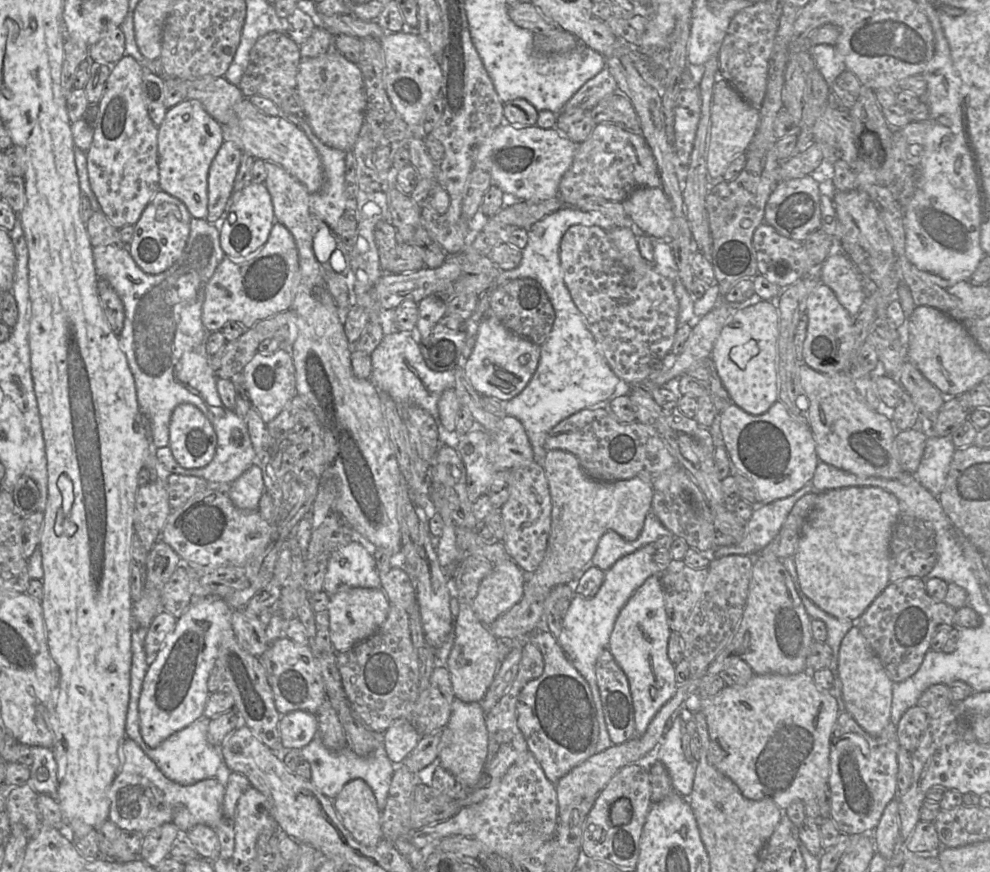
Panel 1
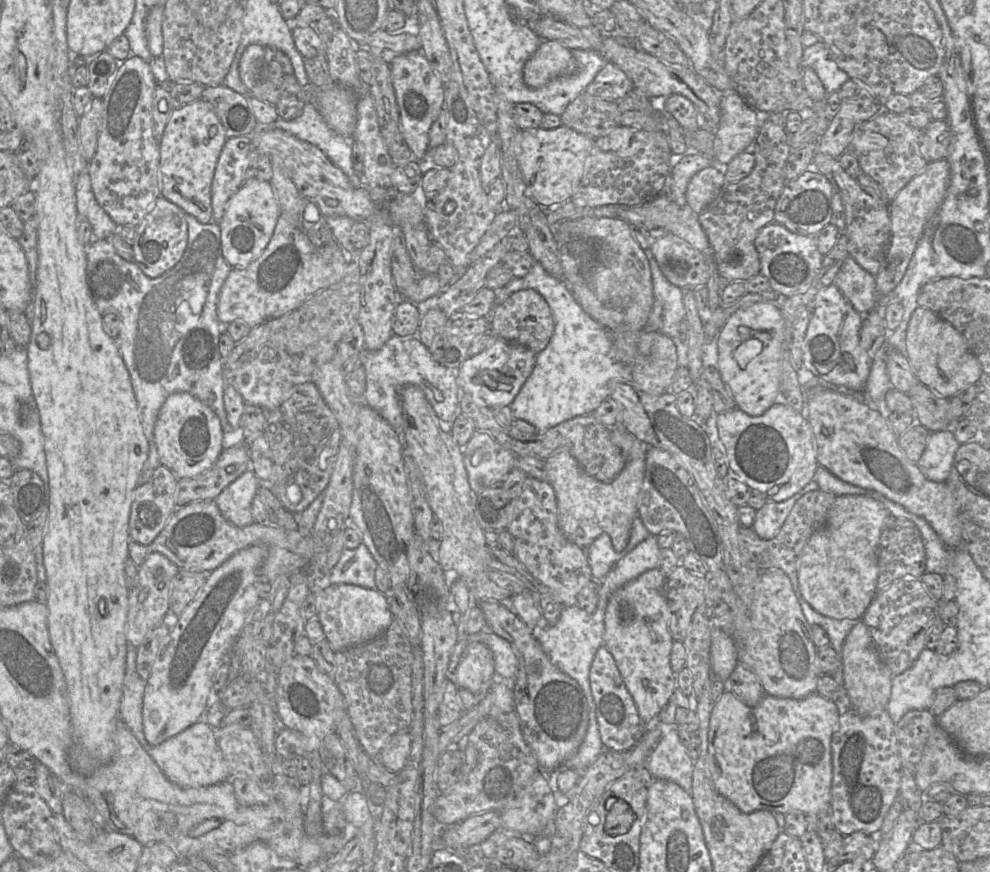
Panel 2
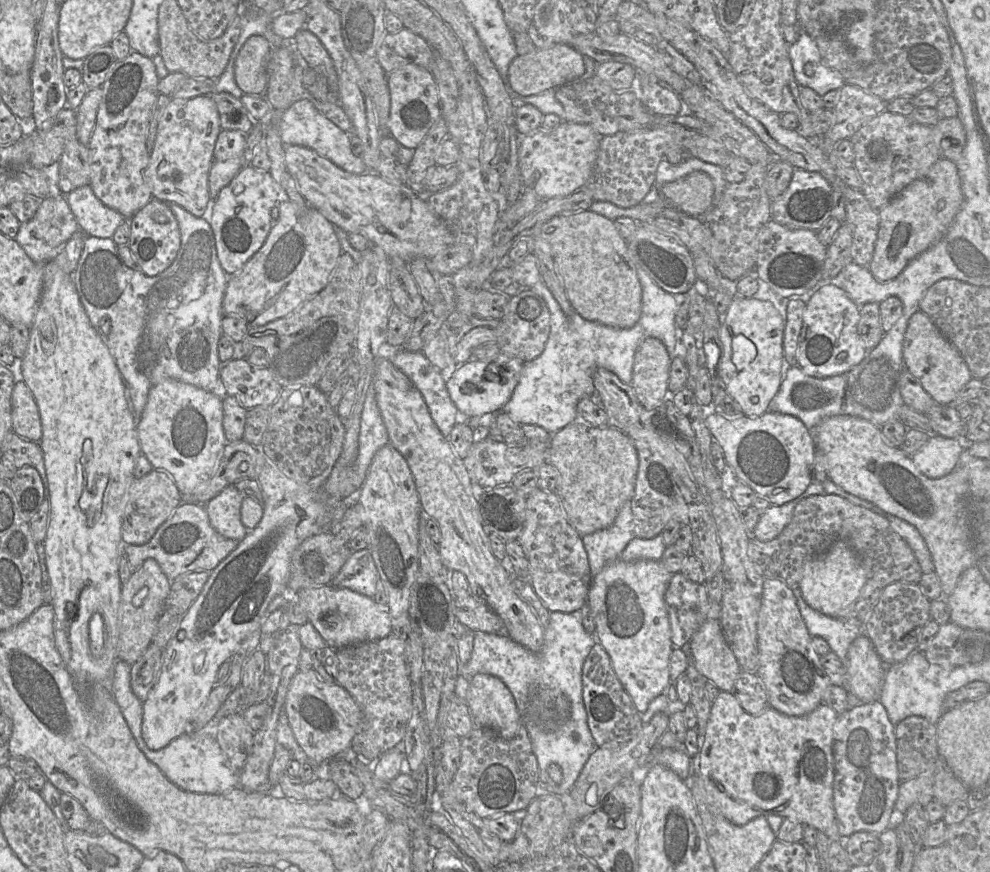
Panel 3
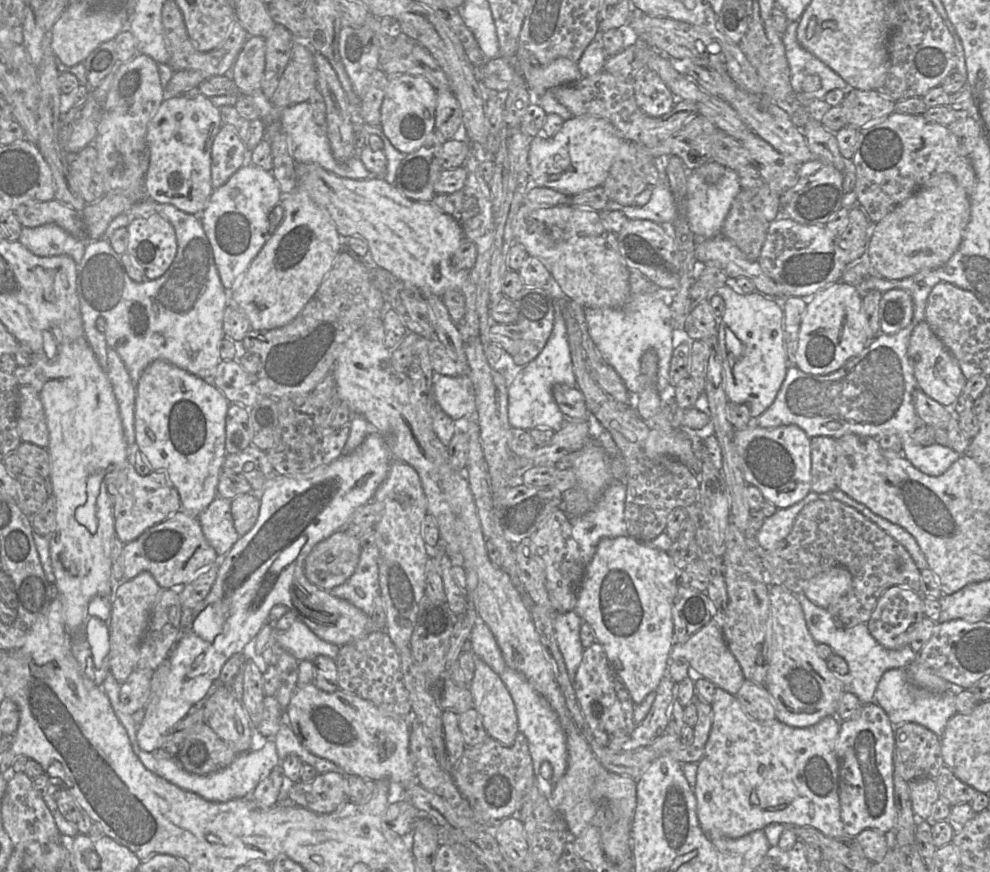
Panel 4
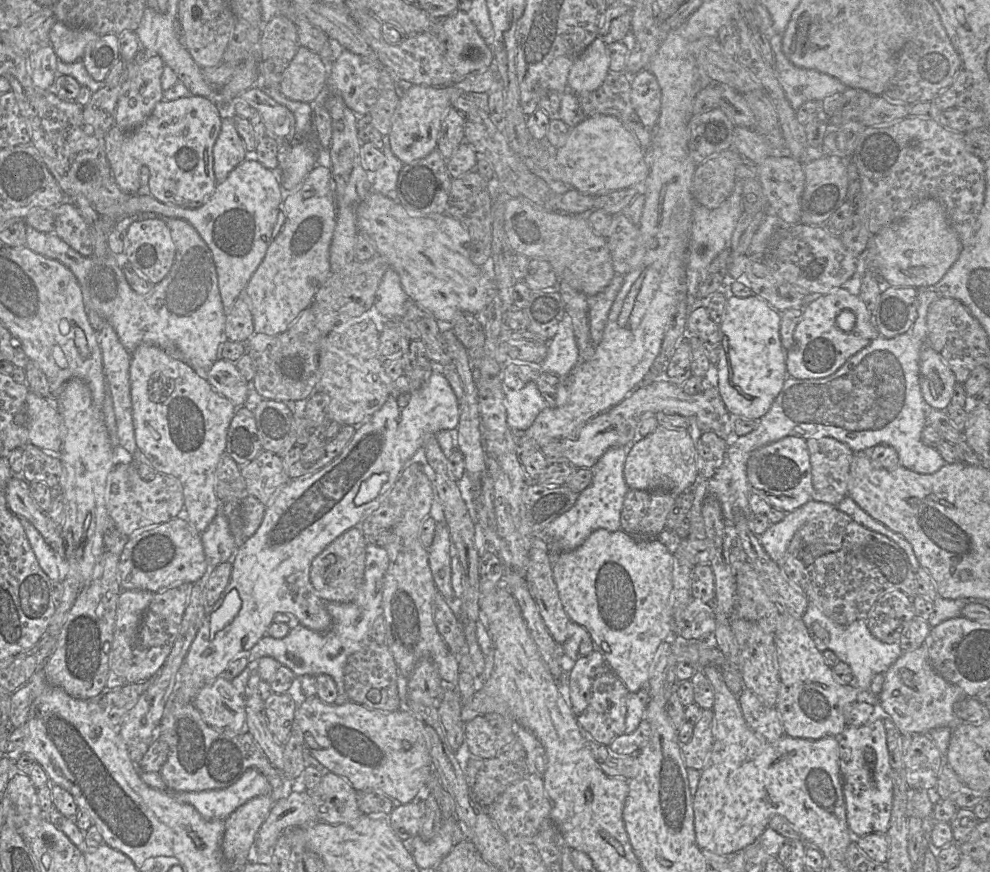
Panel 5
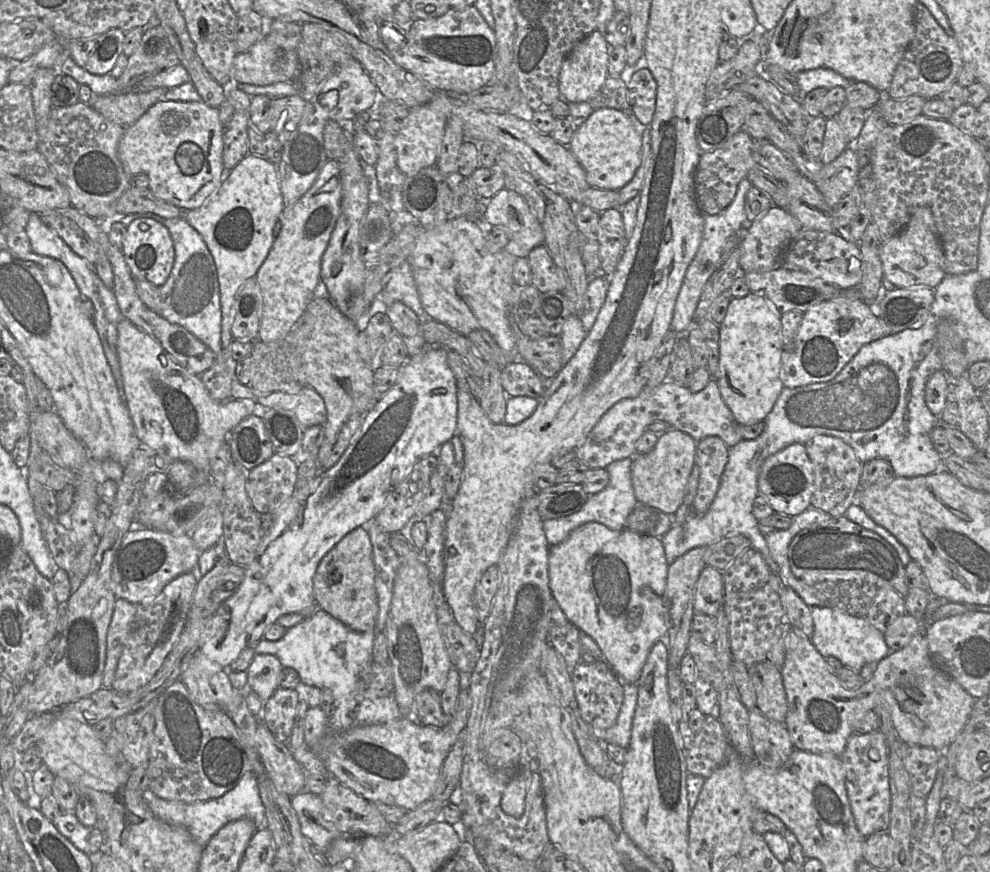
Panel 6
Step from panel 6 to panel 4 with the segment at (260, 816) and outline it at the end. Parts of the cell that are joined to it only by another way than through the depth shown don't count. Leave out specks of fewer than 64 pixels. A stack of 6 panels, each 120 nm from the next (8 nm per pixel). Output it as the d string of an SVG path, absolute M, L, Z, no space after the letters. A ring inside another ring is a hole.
M110 672L104 679L101 688L108 696L117 718L126 729L133 751L145 768L179 788L193 792L208 801L223 803L236 798L249 797L258 783L268 777L270 772L281 764L274 739L268 739L261 748L251 748L249 751L238 754L235 760L222 770L207 775L187 772L180 765L177 757L159 757L156 753L145 752L139 747L137 742L137 729L139 725L136 724L132 715L126 714L121 710L119 699L121 684Z

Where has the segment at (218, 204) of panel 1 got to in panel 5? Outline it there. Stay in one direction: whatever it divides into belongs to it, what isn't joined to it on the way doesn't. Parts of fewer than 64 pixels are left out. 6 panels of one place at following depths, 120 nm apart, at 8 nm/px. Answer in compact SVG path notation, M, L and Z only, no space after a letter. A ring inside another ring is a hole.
M220 107L221 129L213 146L213 169L217 183L226 179L229 173L245 160L246 149L239 136L232 115Z

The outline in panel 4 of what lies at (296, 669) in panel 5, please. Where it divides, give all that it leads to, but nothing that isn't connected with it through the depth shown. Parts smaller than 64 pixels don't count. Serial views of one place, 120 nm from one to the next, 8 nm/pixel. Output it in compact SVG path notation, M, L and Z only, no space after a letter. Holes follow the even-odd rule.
M376 546L362 547L355 572L329 593L350 602L370 617L374 610L374 599L380 594L378 560ZM296 620L287 630L276 632L271 643L285 649L298 661L313 661L318 655L325 655L335 660L340 648L319 638L300 620Z

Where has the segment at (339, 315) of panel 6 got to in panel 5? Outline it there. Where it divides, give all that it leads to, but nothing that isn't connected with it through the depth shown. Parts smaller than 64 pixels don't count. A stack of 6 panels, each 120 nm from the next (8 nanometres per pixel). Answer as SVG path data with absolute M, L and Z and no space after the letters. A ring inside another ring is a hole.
M372 320L352 325L341 333L333 330L319 350L318 389L329 396L327 418L341 425L364 423L385 403L397 386L386 374L380 354L380 332Z

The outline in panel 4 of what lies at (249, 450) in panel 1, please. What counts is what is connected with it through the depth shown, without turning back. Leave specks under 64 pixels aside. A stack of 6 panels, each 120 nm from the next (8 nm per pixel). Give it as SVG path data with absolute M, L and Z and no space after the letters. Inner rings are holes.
M153 202L154 211L152 214L159 214L168 220L174 228L176 241L177 241L177 250L175 258L168 268L168 270L159 278L154 280L144 280L143 282L135 282L129 278L127 273L124 270L124 267L121 262L120 255L117 254L113 248L111 247L110 243L106 239L99 239L95 241L87 241L85 246L85 252L83 258L77 267L77 282L76 282L76 291L77 296L80 303L80 312L81 312L81 319L83 323L84 335L85 338L93 350L93 353L100 365L100 367L107 373L107 350L108 347L114 349L122 359L123 363L125 364L130 378L136 387L139 378L142 372L154 361L156 360L165 360L183 370L188 371L189 373L198 376L202 379L213 377L219 362L221 361L220 352L219 352L219 343L224 338L223 332L223 317L224 311L227 305L229 304L229 292L223 287L220 277L214 263L213 251L209 240L203 230L201 222L198 218L193 216L192 214L185 213L171 204L161 204L157 202ZM97 318L104 318L106 322L106 328L103 333L99 332L96 329L95 321Z

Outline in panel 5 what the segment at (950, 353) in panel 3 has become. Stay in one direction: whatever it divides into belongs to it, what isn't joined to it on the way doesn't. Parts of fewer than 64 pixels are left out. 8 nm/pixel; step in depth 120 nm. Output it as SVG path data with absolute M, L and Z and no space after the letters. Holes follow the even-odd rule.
M927 341L920 351L920 387L930 408L946 410L957 381L954 373Z

